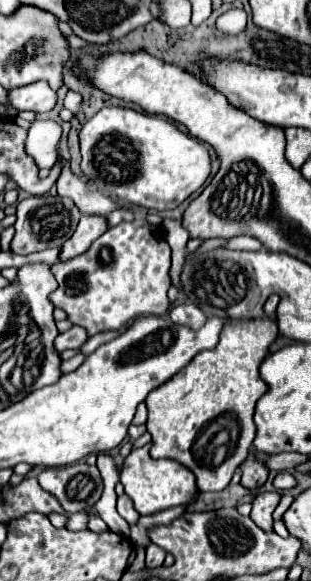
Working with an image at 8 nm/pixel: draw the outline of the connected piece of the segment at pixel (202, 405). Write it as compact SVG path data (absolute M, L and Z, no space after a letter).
M271 295L265 301L263 311L267 317L227 317L229 321L219 335L217 347L197 353L185 369L151 391L145 399L149 409L147 431L153 437L151 457L175 459L185 465L195 473L199 491L223 491L237 467L249 455L257 435L253 423L255 403L267 393L265 381L259 379L259 365L279 335L275 323L277 303L279 295Z

